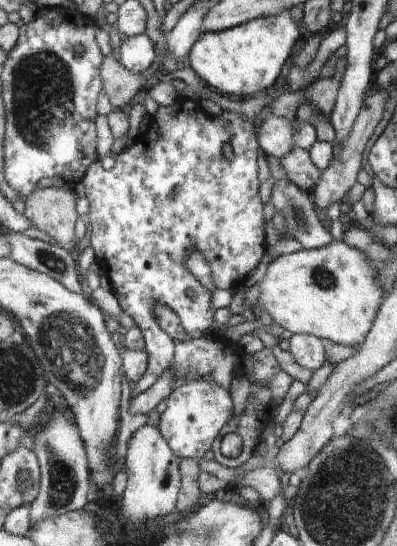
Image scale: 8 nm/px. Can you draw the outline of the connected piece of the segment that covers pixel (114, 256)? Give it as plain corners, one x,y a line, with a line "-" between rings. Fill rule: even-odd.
179,95
178,99
176,99
176,101
172,103
172,105
167,105
166,107
160,106
158,108
157,112
151,117
150,124
148,125
149,128
148,130
146,130
145,134
138,135
138,137
136,137
134,141
132,142
131,146
128,146
126,149
124,149
124,151
121,154
119,154
115,158
115,165
114,167
112,167
112,169
106,170
102,166
101,162
96,161
94,165
92,165
90,169
88,169
87,173
84,174
84,177
83,177
83,185
85,189
84,191
85,191
86,197
88,198
88,201
90,202
89,223
90,223
90,227
92,227
92,231
90,233
90,237
91,237
90,246
92,246
94,249
94,253
96,257
95,263
98,264
100,275
106,275
108,279
110,280
110,283
112,284
112,289
113,289
112,293
118,298
118,301
123,311
126,314
128,314
132,319
134,319
135,325
138,326
138,329
140,329
140,331
143,333
143,338
145,341
145,351
147,355
150,357
150,361
148,361
147,363
148,367
147,367
146,374
144,374
144,377
142,379
139,379
135,383
136,386
132,390
131,399
134,398
136,394
139,394
141,391
147,390
154,382
158,381
159,377
171,367
171,363
174,361
175,340
173,340
171,336
169,336
167,332
163,330
163,328
159,324
159,320
155,318
156,304
164,304
166,307
169,307
180,318
182,327
187,331
187,334
191,335
193,338
199,338
200,336
202,336
202,333
204,333
204,331
206,331
206,329
208,329
208,327
210,327
210,325
214,323
214,311
216,311
217,309
214,309
214,306
210,305
210,295
212,295
212,293
210,293
210,291
208,291
208,288
204,287
190,273
190,271
186,269
186,266
184,265
186,252
188,250
200,250
205,255
205,258
210,262
210,265
212,266
214,283
218,289
230,289
232,288
232,285
236,283
236,281
242,281
242,279
246,279
246,275
248,275
248,273
250,273
250,271
252,271
252,269
254,269
254,267
258,265
258,261
260,261
260,259
262,259
262,255
264,255
264,243
266,243
266,233
264,233
264,215
262,215
262,201
260,200
260,197
258,195
258,185
260,185
260,183
258,183
258,175
256,175
256,169
258,169
258,163
256,163
256,155
258,155
258,151
256,151
256,149
258,149
258,143
256,143
256,135
254,135
254,133
256,133
256,131
254,131
254,120
257,118
257,116
258,115
256,115
254,119
252,118
248,119
236,112
224,110
222,112
222,115
220,115
220,117
208,117
208,115
204,115
204,111
202,111
202,109
198,107
196,99
191,99
191,98
187,98
186,96
-
226,141
230,141
230,145
232,146
232,151
234,153
234,159
232,159
232,161
228,161
228,159
224,159
224,157
222,157
222,147
224,147
224,143
226,143
-
189,289
192,289
192,291
195,291
196,295
194,299
191,299
190,297
188,297
187,291

